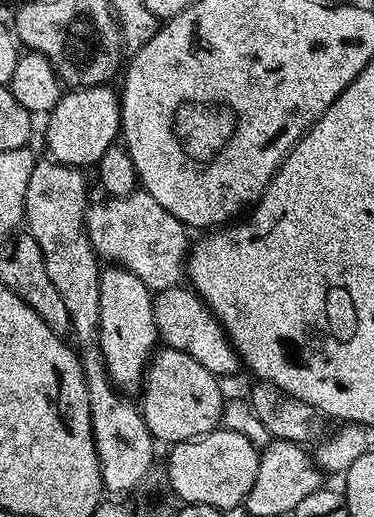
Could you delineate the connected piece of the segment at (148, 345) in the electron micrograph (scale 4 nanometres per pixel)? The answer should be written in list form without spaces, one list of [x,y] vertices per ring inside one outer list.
[[[117,266],[101,269],[98,278],[100,290],[100,326],[98,327],[97,347],[102,351],[102,361],[110,381],[119,393],[137,393],[146,374],[146,365],[160,344],[156,318],[154,317],[154,298],[132,274],[132,270]]]

